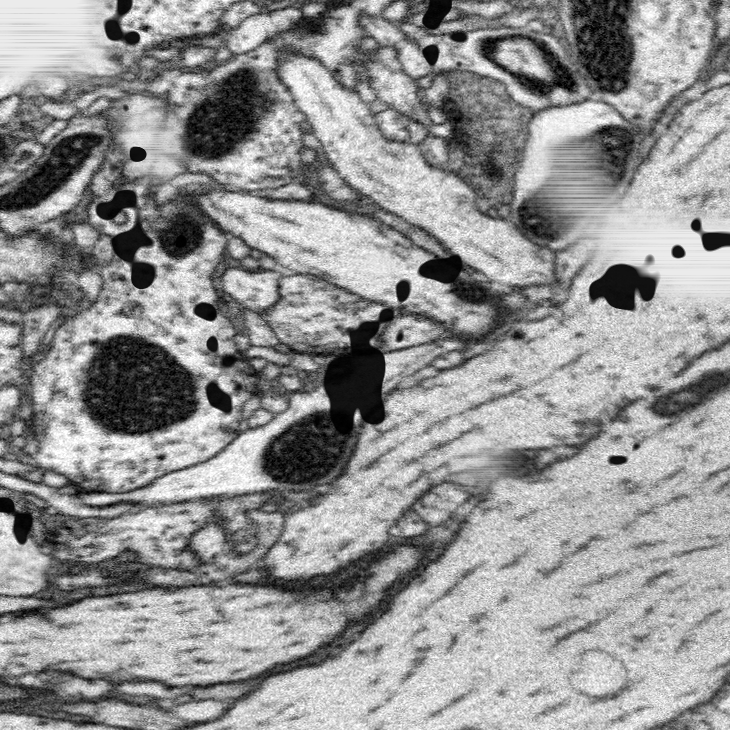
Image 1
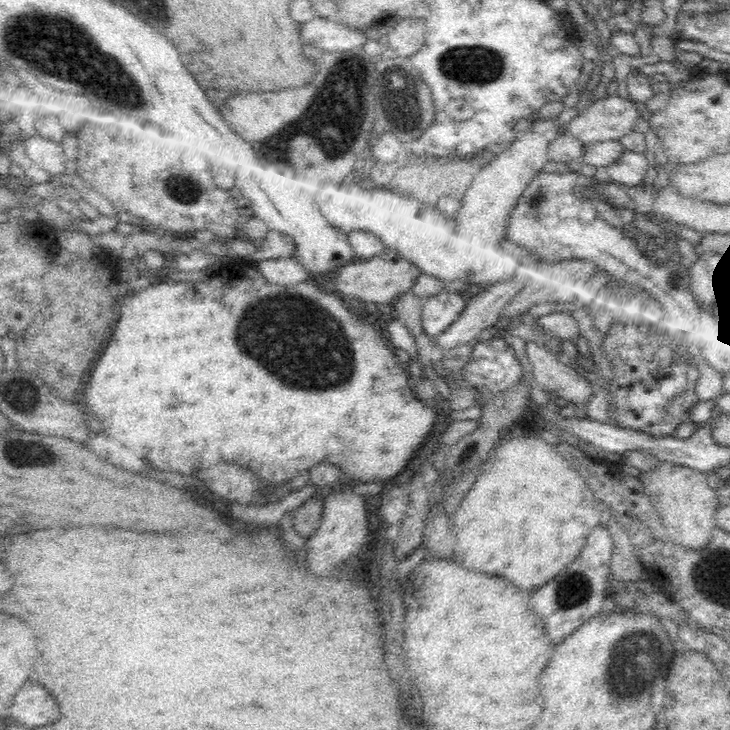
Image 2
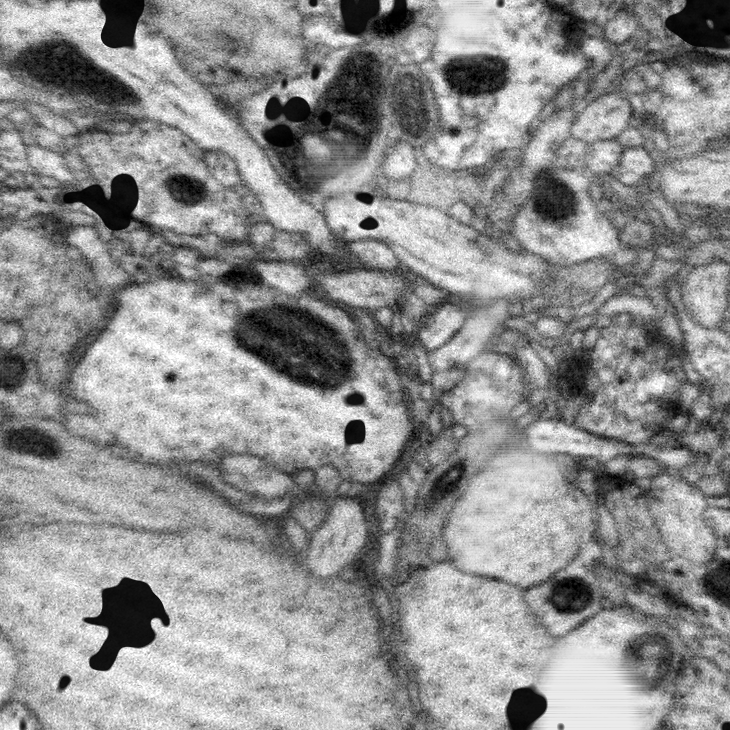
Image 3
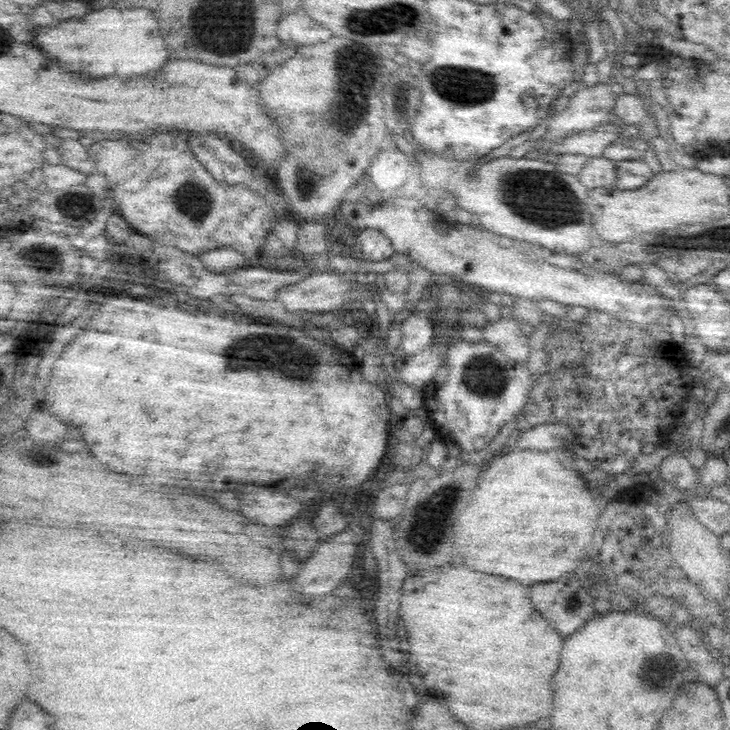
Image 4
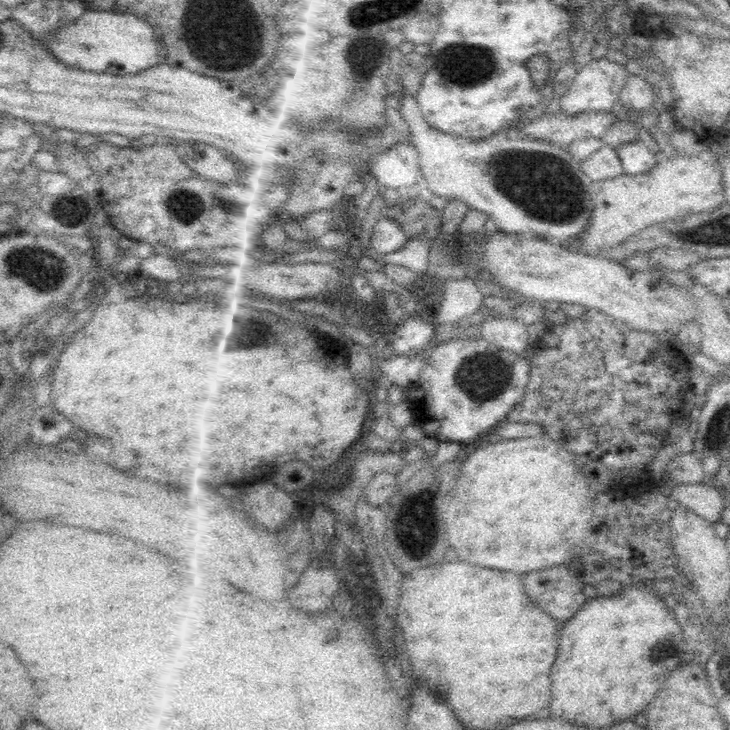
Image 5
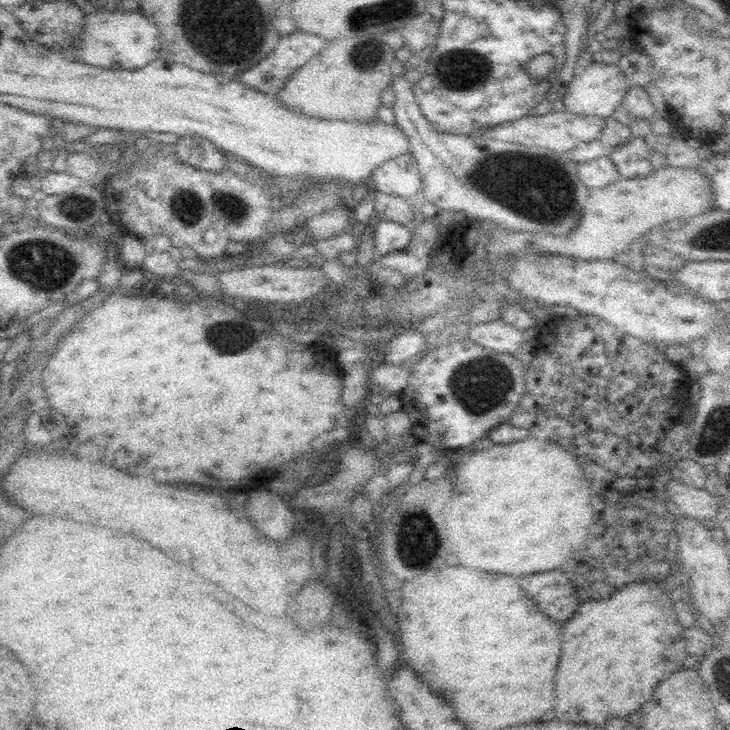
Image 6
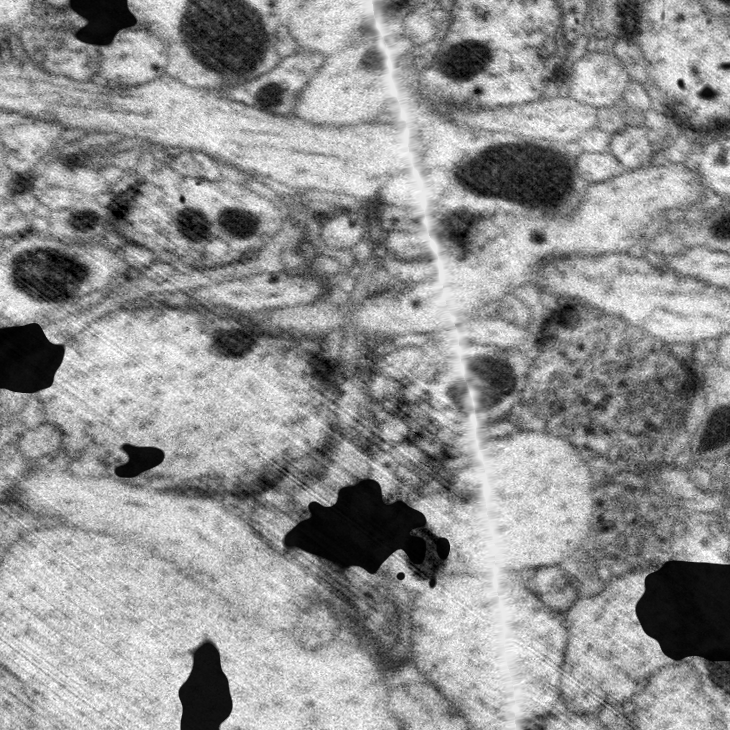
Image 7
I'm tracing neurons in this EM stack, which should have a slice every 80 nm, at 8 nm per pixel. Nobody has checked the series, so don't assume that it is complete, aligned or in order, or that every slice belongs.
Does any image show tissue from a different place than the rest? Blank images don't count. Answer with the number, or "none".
1

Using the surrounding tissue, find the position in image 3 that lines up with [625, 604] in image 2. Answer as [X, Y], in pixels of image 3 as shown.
[627, 606]

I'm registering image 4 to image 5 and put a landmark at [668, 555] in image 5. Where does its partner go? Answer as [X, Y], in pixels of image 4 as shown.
[670, 568]

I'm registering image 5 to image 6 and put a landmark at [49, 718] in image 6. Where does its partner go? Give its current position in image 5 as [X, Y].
[48, 722]

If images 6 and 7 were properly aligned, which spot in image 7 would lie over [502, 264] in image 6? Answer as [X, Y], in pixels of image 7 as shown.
[509, 260]

